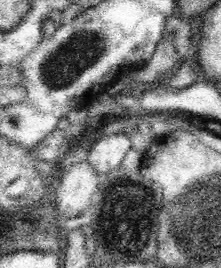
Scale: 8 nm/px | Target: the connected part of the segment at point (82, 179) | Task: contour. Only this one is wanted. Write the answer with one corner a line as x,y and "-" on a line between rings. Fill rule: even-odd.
86,161
72,165
61,177
54,190
54,202
59,219
80,217
92,205
93,195
98,191
96,173

